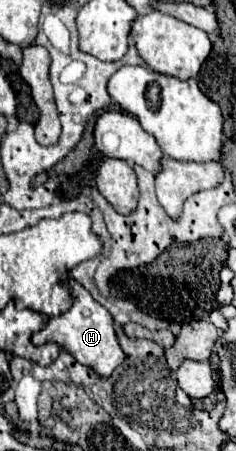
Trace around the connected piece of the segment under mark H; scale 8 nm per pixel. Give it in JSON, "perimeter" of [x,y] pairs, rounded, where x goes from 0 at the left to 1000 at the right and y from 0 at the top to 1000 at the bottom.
{"perimeter":[[[292,623],[292,632],[301,632],[309,663],[318,663],[309,681],[250,703],[216,703],[191,729],[140,743],[140,765],[191,765],[208,756],[233,756],[267,774],[284,774],[335,805],[386,809],[428,836],[462,836],[487,823],[487,814],[513,809],[530,796],[530,783],[479,729],[479,703],[428,672],[411,672],[386,659],[386,650],[352,632],[335,632],[326,623]]]}

